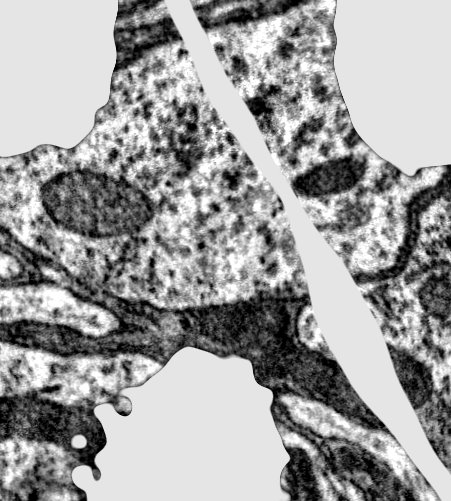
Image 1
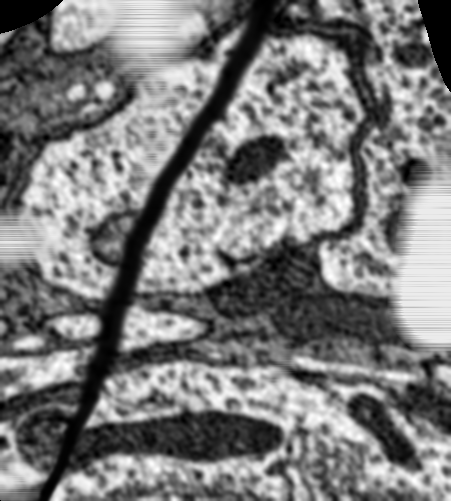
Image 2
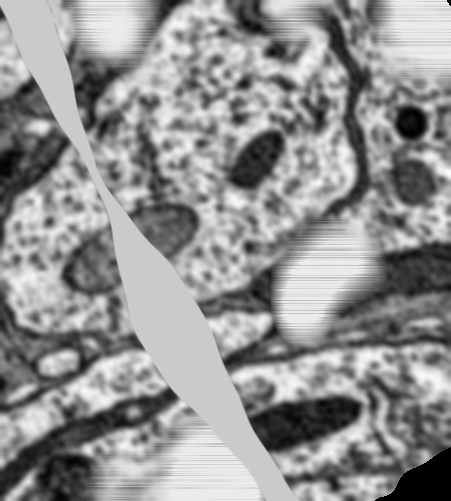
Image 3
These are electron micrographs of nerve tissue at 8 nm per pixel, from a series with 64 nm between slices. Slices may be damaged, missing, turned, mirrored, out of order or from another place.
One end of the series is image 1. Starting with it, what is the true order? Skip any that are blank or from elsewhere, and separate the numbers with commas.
1, 2, 3

